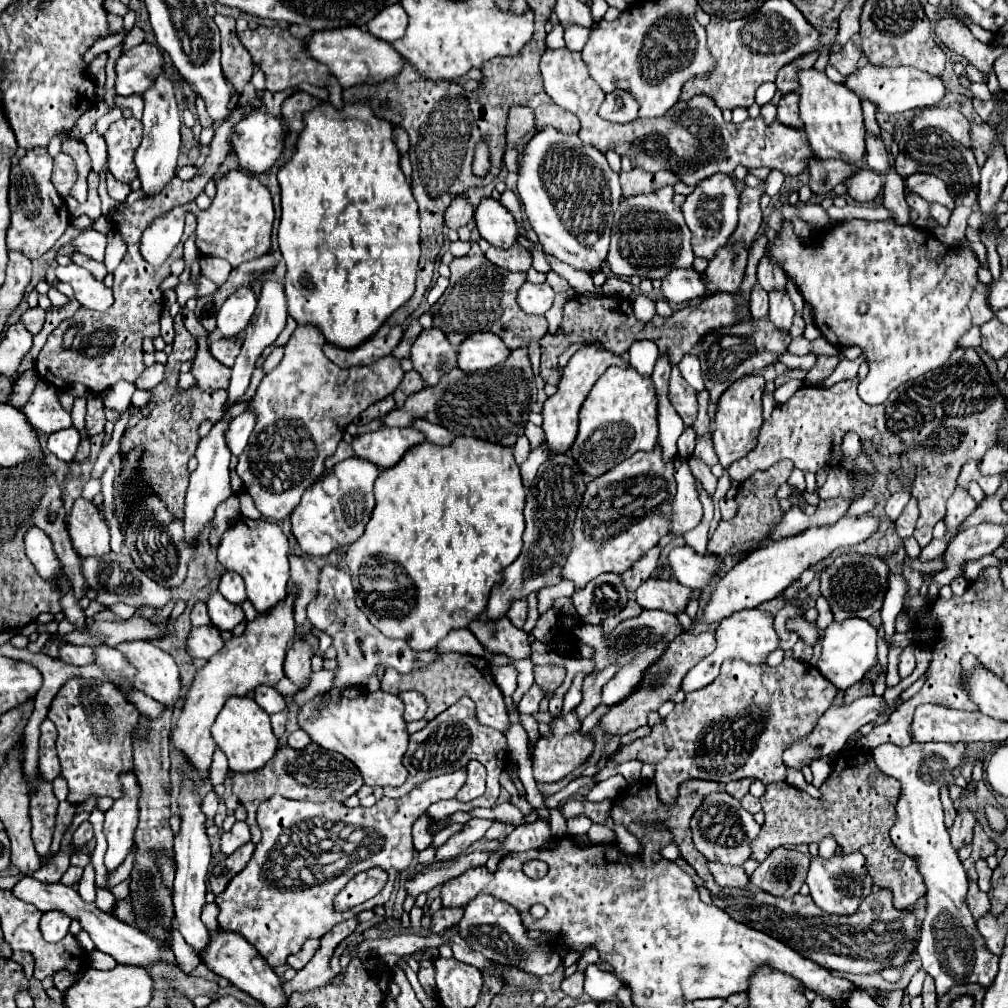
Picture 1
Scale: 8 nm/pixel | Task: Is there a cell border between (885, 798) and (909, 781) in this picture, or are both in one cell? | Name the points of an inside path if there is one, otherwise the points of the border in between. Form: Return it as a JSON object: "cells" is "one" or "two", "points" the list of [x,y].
{"cells":"two","points":[[872,753],[872,758],[878,772],[884,776],[895,778],[900,785],[900,795],[895,807],[895,822],[889,833],[892,844],[900,851]]}

